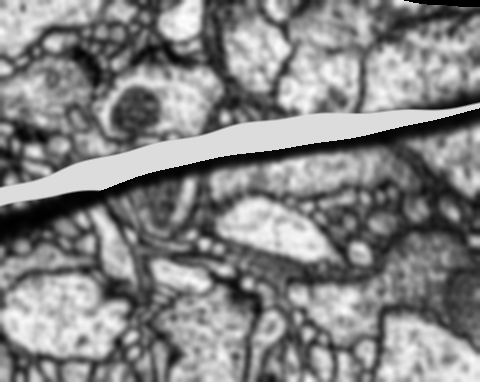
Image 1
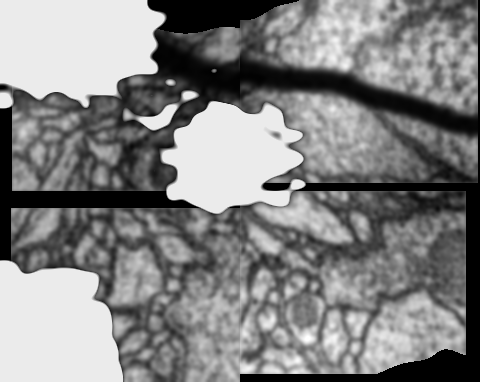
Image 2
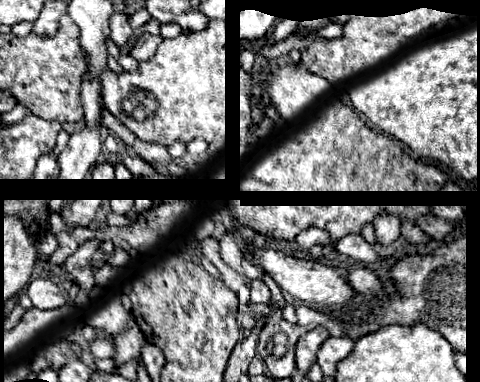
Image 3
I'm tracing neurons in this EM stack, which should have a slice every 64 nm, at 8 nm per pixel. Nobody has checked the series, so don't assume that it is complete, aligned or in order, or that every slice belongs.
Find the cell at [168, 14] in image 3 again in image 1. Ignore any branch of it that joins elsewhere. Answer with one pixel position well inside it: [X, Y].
[116, 10]

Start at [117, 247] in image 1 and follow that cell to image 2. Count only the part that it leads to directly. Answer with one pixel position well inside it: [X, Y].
[138, 281]

